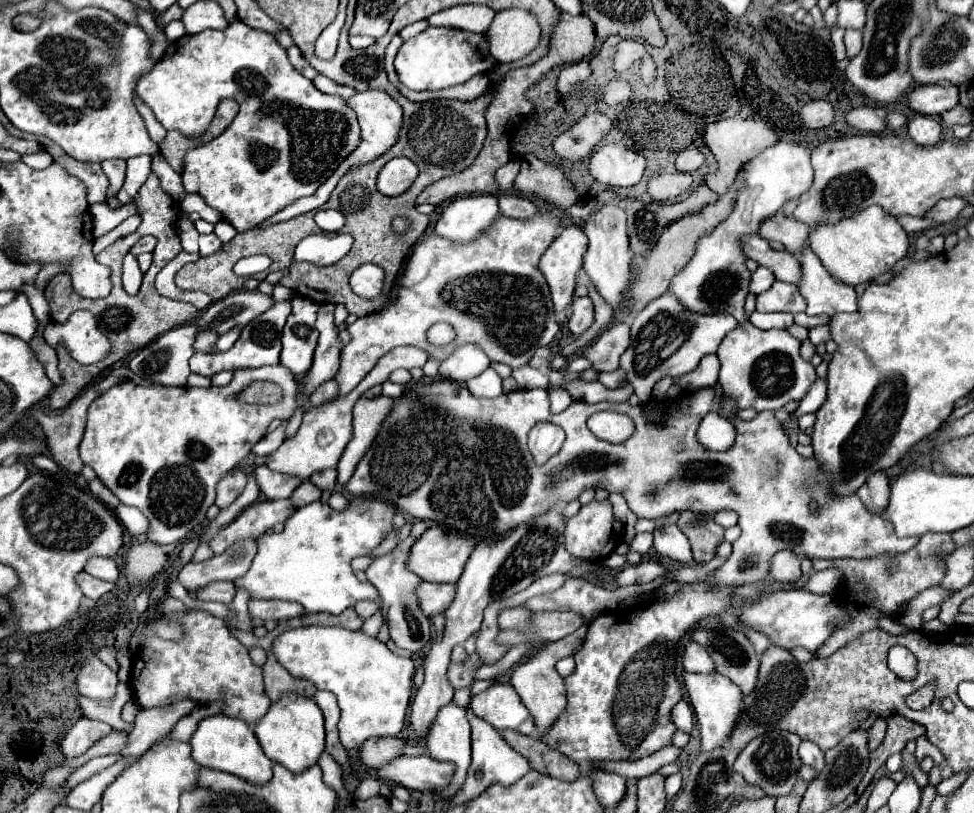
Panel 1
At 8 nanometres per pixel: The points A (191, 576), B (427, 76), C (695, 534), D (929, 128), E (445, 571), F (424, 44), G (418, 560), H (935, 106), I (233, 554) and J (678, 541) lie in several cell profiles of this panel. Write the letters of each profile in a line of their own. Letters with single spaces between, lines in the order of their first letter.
A I
B F
C
D
E G
H
J

